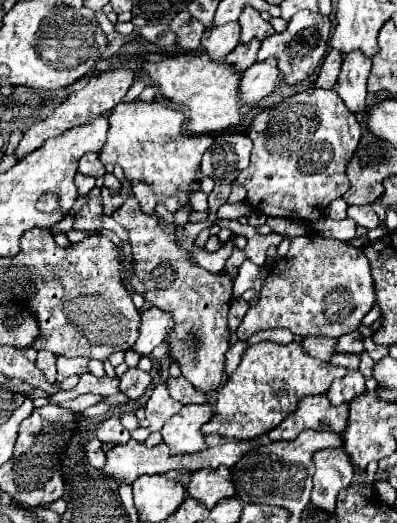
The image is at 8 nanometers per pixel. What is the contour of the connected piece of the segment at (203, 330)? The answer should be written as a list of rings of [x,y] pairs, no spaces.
[[[126,200],[114,220],[130,234],[136,276],[146,284],[144,300],[172,314],[176,326],[168,334],[170,356],[180,362],[182,376],[204,394],[214,392],[222,384],[224,354],[228,350],[228,310],[232,300],[232,280],[226,272],[212,274],[202,266],[194,266],[184,250],[178,250],[174,234],[164,232],[152,216],[140,212],[134,200]]]

